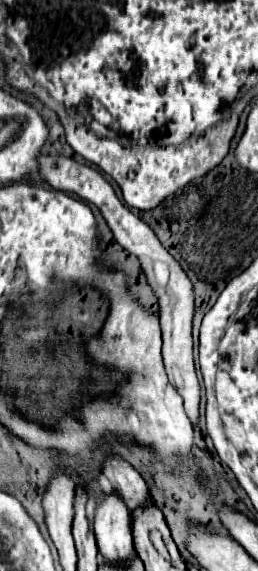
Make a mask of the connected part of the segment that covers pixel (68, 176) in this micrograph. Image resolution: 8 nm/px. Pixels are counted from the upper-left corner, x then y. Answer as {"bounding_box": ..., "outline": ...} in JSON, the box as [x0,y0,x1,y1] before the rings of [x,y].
{"bounding_box":[40,154,200,426],"outline":[[[62,154],[58,156],[40,156],[40,172],[48,180],[48,184],[62,192],[74,192],[86,202],[92,202],[108,222],[114,240],[128,252],[136,254],[140,258],[142,270],[148,276],[150,286],[154,288],[158,302],[160,302],[160,326],[162,326],[162,356],[164,356],[164,368],[170,378],[170,384],[176,388],[176,392],[184,398],[184,410],[194,426],[200,424],[200,382],[196,376],[194,360],[192,360],[192,316],[194,316],[194,294],[192,284],[186,276],[186,272],[180,268],[180,264],[164,250],[164,246],[158,242],[154,232],[148,224],[144,224],[138,216],[134,216],[114,194],[114,188],[102,178],[102,174],[90,166],[78,164],[72,158],[66,158]]]}

